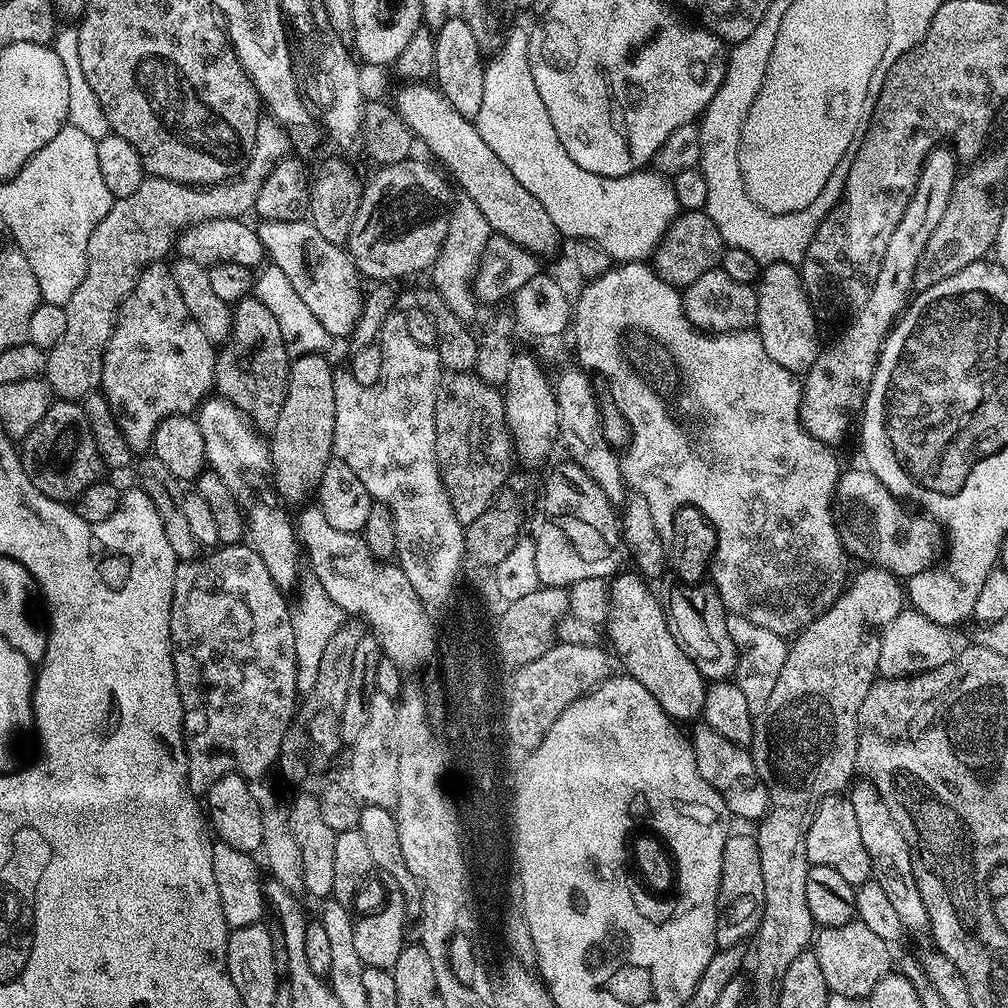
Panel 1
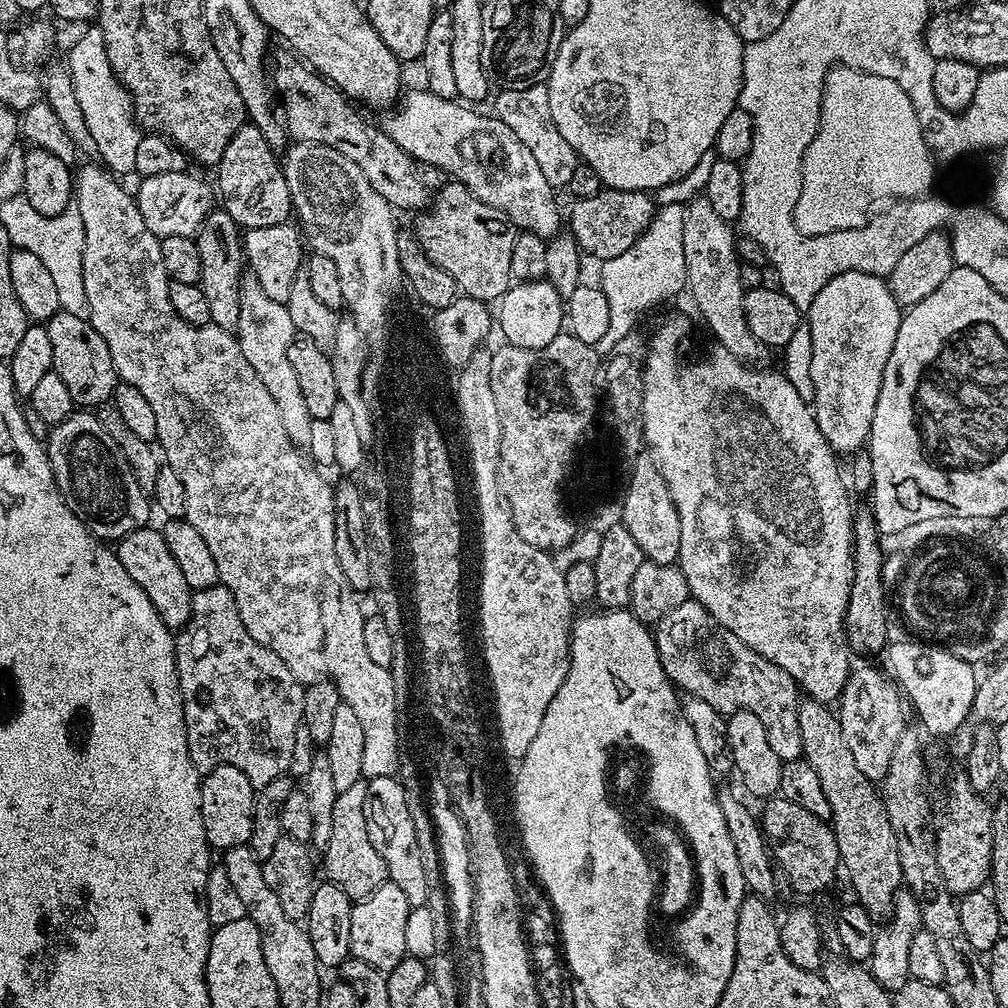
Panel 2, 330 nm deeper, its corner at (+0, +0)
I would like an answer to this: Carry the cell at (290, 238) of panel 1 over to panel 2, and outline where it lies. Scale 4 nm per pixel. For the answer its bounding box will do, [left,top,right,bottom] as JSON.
[135,171,214,237]

